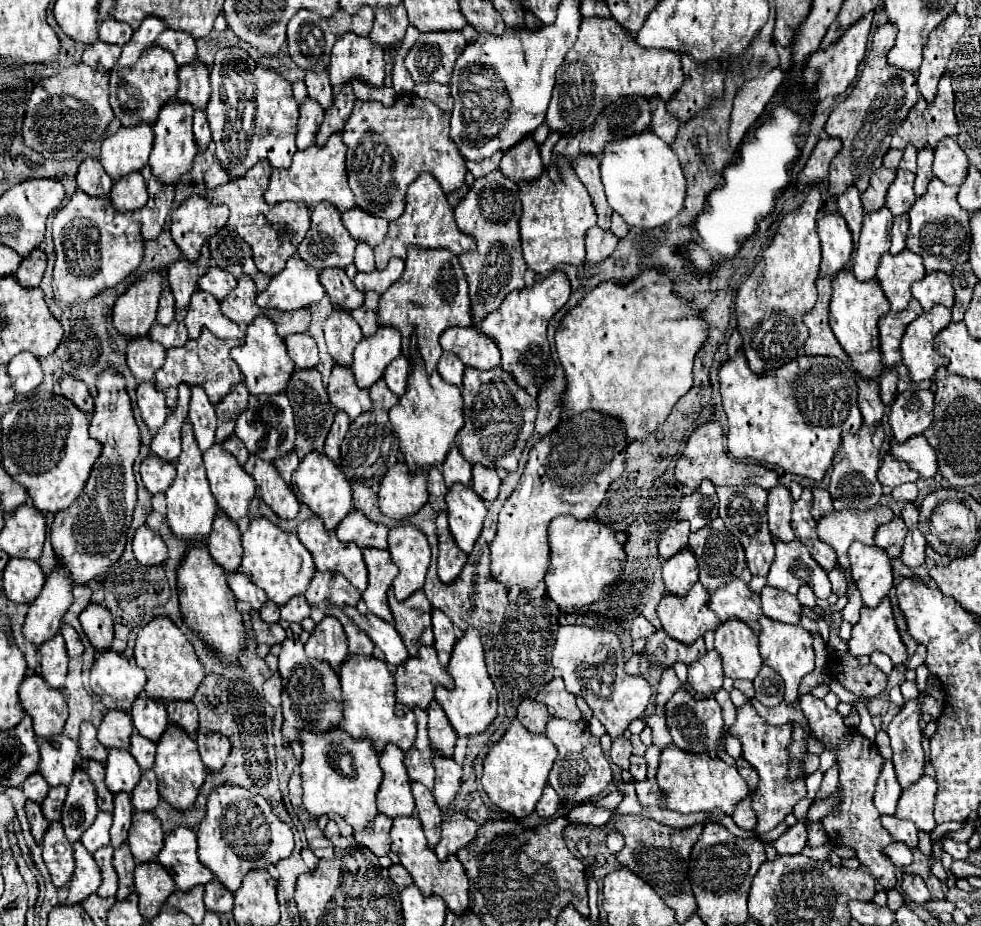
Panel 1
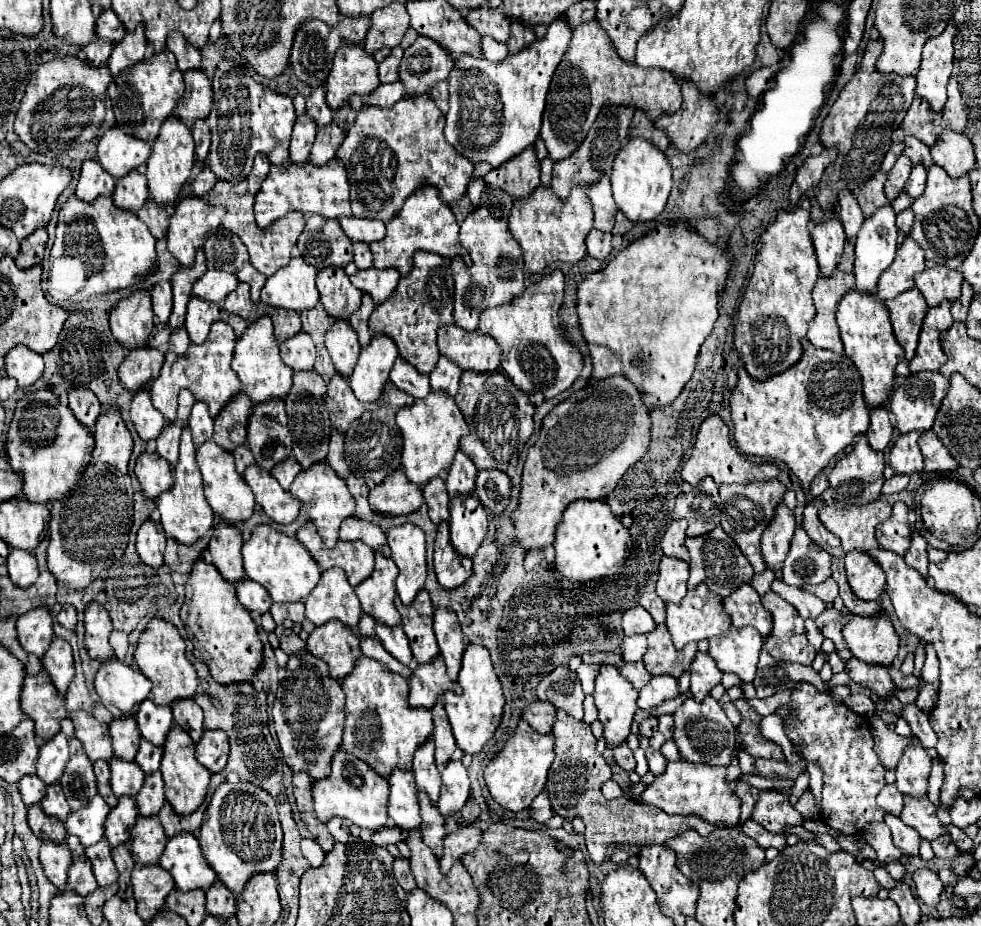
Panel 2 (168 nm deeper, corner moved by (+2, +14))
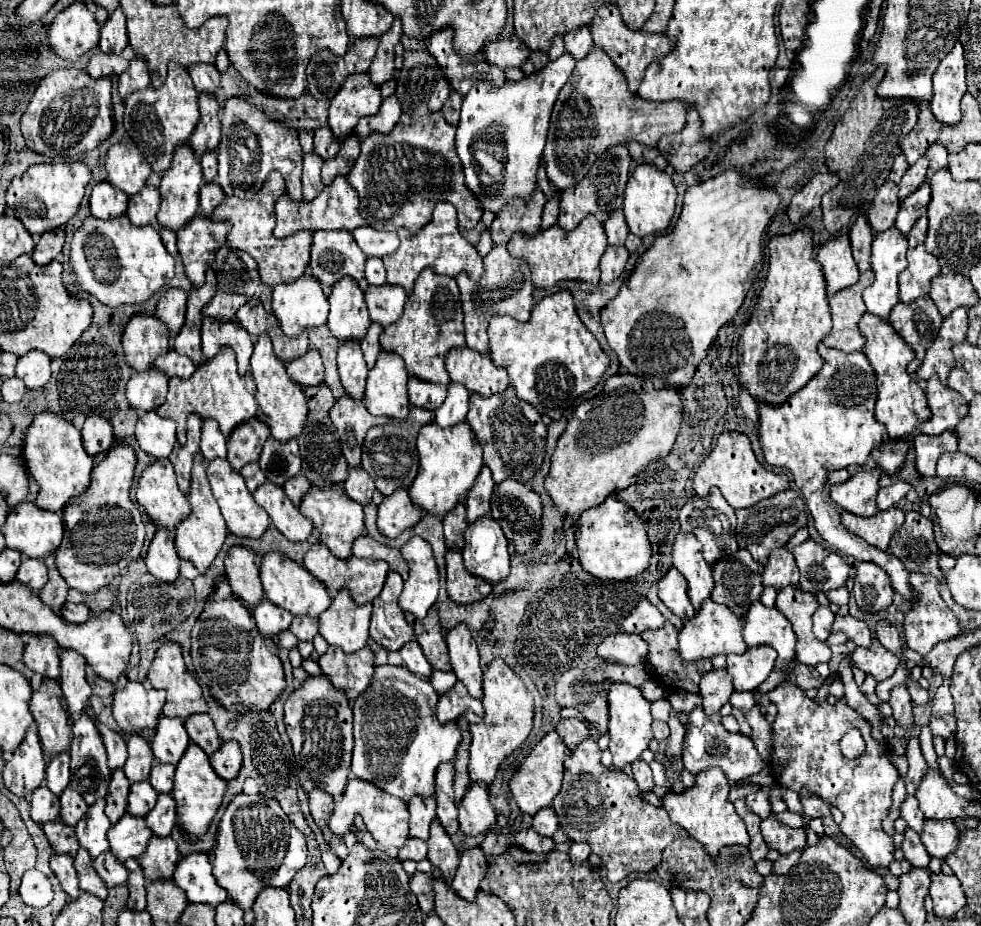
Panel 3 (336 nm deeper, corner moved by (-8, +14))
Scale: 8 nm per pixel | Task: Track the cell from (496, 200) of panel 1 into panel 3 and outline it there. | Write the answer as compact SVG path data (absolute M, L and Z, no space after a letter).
M495 245L489 255L483 259L485 273L479 281L479 285L473 287L473 281L465 277L457 277L457 285L461 291L461 305L465 313L465 339L467 347L479 351L479 353L489 353L489 337L487 337L487 327L489 319L495 315L509 315L517 319L519 323L525 323L531 315L533 309L533 283L529 281L529 267L525 261L517 261L509 255L505 245Z

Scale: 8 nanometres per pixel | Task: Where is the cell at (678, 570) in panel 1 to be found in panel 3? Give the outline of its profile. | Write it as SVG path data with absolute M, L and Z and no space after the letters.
M675 567L669 569L669 573L657 583L659 587L659 599L683 621L689 621L695 613L693 607L689 605L689 597L685 593L687 585L685 585L685 577L681 577L681 573L677 573Z

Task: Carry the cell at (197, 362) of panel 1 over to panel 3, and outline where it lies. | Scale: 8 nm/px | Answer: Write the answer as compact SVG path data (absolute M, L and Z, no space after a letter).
M221 349L221 353L213 361L199 365L199 369L189 379L177 379L177 377L169 379L167 401L157 409L157 415L165 419L173 419L177 423L179 445L185 445L185 423L191 413L199 415L201 421L215 419L225 437L229 437L231 431L241 423L247 423L249 419L255 417L257 413L255 381L249 373L245 377L237 373L237 361L231 349Z

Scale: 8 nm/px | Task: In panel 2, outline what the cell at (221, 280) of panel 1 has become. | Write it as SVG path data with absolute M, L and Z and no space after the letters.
M209 269L203 277L199 277L199 281L195 281L193 295L207 299L207 301L221 303L227 297L227 293L231 293L231 289L237 287L237 283L239 281L233 273Z

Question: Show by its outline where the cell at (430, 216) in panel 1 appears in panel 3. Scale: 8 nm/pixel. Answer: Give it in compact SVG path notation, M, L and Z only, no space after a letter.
M437 203L435 211L433 211L433 219L429 225L425 225L419 233L411 235L405 229L397 231L401 245L399 251L393 253L393 257L385 257L385 271L387 271L387 283L389 285L401 285L407 295L413 291L413 283L417 281L419 273L427 267L431 267L437 275L447 275L447 277L457 277L461 271L469 275L471 281L479 281L483 275L483 259L477 253L477 249L467 243L457 229L457 213L453 209L453 205L449 203Z

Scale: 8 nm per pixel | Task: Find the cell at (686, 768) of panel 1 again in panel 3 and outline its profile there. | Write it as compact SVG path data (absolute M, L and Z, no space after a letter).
M709 769L701 773L701 777L697 777L697 783L693 789L687 789L681 795L669 793L667 797L663 797L663 809L669 813L671 821L681 825L689 833L689 837L701 843L705 853L713 859L717 859L719 849L723 847L735 847L735 845L749 847L749 835L745 829L745 823L735 813L733 803L727 801L729 789L731 787L727 783L727 777L719 769Z

